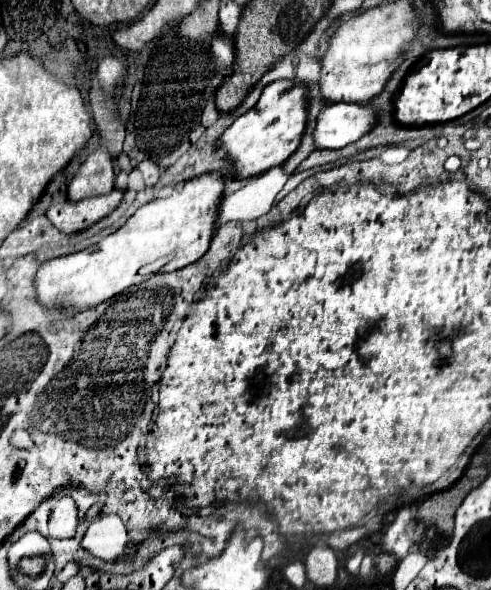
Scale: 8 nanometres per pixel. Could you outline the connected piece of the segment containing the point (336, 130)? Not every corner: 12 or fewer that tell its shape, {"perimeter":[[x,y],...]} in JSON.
{"perimeter":[[327,105],[315,149],[341,149],[375,125],[367,105]]}

